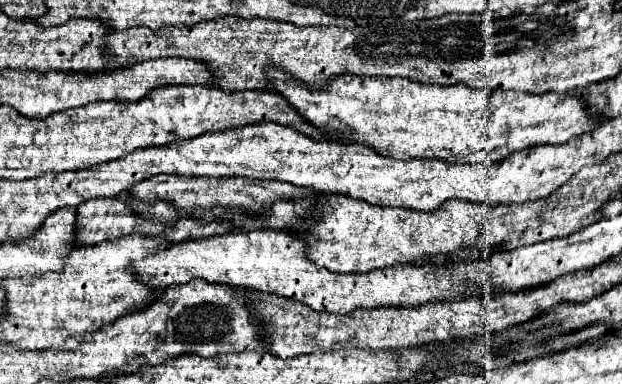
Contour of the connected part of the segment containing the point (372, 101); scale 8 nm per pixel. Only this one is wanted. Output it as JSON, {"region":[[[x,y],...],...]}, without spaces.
{"region":[[[267,67],[265,73],[273,79],[273,89],[281,93],[309,123],[331,133],[345,133],[341,141],[349,143],[365,143],[379,151],[381,155],[393,159],[445,159],[449,163],[495,163],[505,159],[515,151],[523,151],[525,147],[551,143],[561,145],[571,137],[591,131],[599,125],[599,121],[585,115],[585,103],[579,99],[579,93],[567,95],[527,95],[517,91],[489,91],[489,89],[473,89],[469,85],[425,85],[417,81],[409,81],[403,77],[395,79],[371,79],[357,75],[341,75],[331,81],[327,89],[311,89],[303,83],[297,83],[285,71],[277,71]]]}

